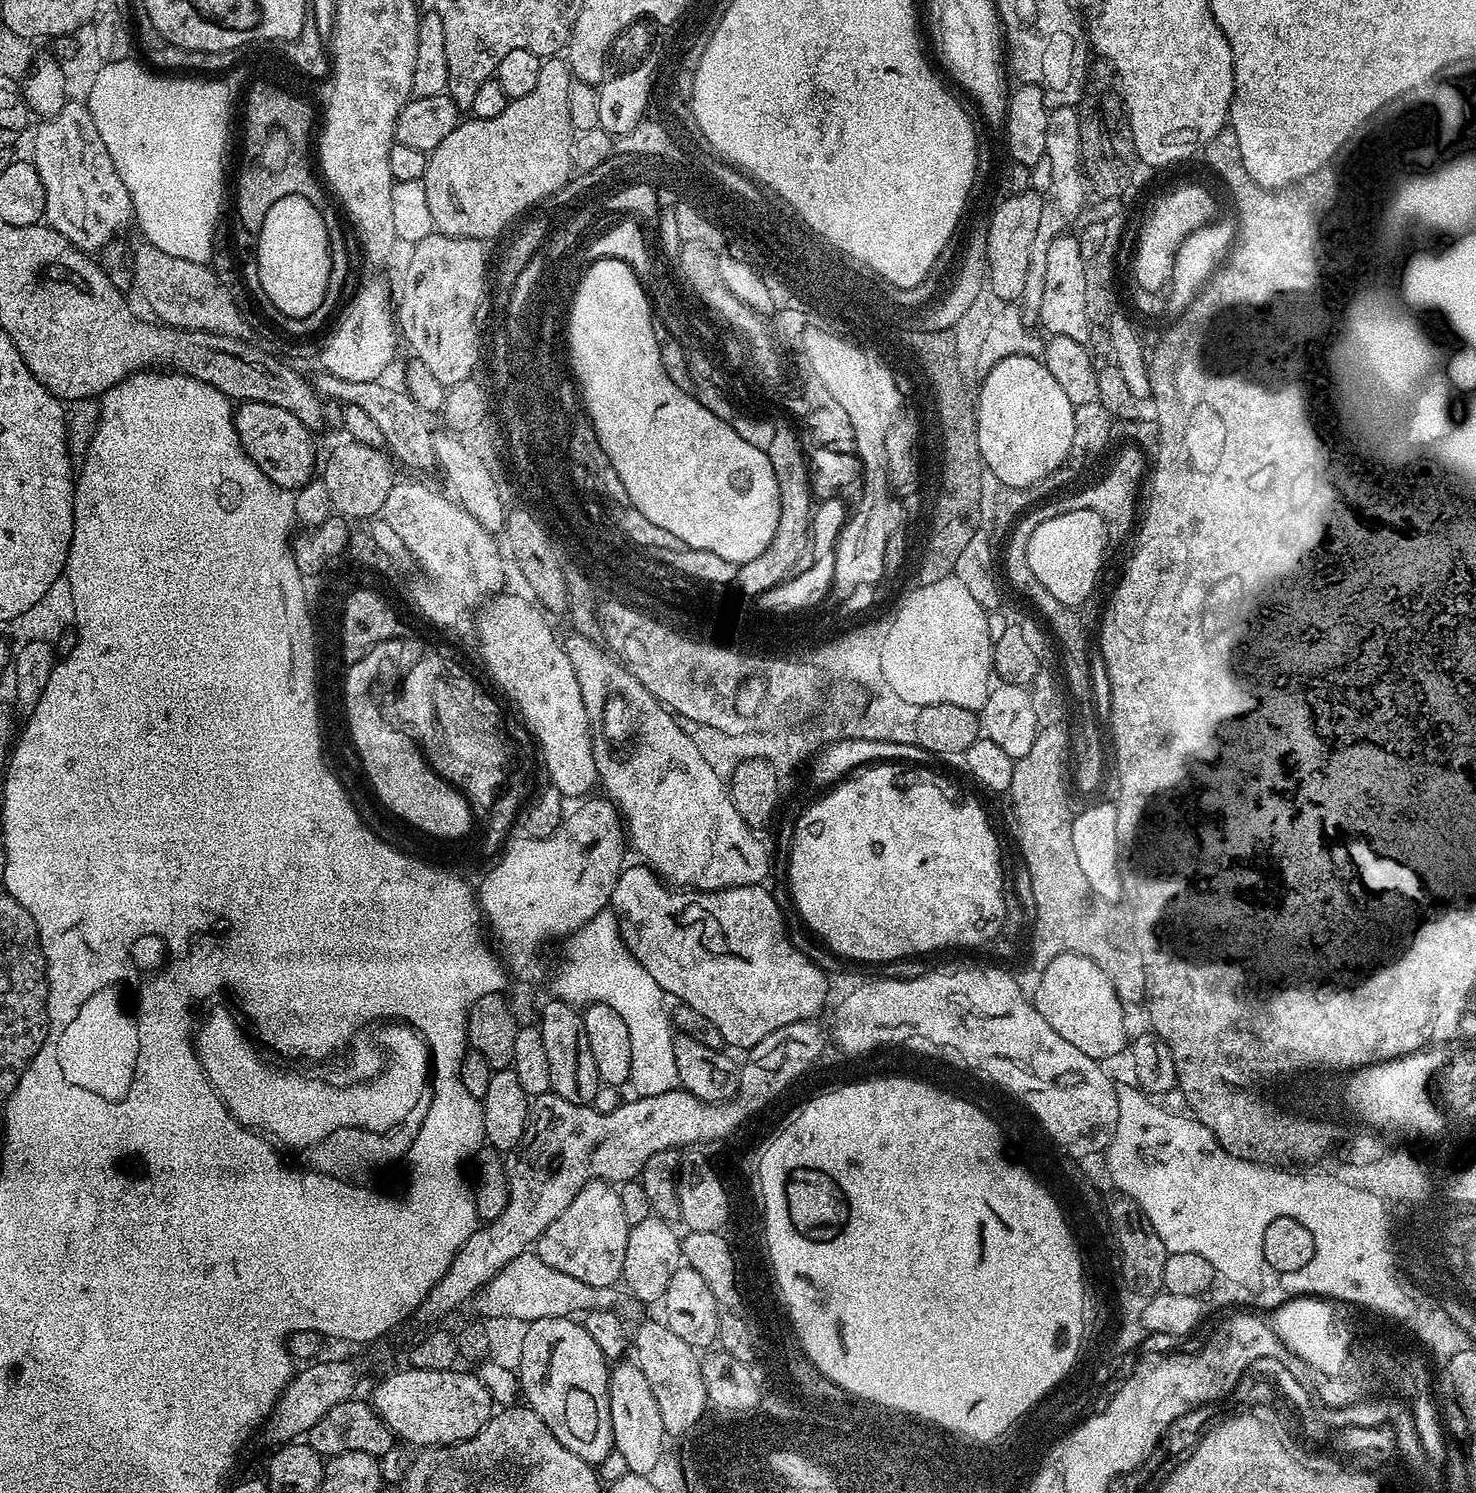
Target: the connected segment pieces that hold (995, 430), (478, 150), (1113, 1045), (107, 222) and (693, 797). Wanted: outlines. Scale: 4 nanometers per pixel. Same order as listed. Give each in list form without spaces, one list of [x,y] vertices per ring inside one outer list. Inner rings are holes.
[[[1023,354],[991,366],[975,402],[979,405],[979,438],[986,466],[1010,488],[1029,488],[1065,467],[1072,454],[1076,406],[1066,398],[1043,359]]]
[[[559,55],[541,59],[538,86],[534,86],[526,98],[509,100],[506,110],[502,110],[498,118],[465,119],[429,152],[423,181],[432,227],[437,233],[458,239],[491,239],[501,235],[518,220],[524,204],[535,209],[537,197],[543,196],[547,200],[555,197],[559,193],[556,191],[567,180],[573,179],[572,147],[577,133],[570,122],[570,90],[573,83],[567,59]]]
[[[1064,952],[1061,955],[1064,960],[1057,960],[1054,957],[1043,965],[1044,973],[1041,974],[1040,981],[1036,984],[1036,990],[1034,989],[1034,1003],[1038,1014],[1042,1014],[1042,1018],[1046,1018],[1046,1022],[1050,1022],[1050,1026],[1054,1026],[1054,1030],[1058,1030],[1062,1038],[1066,1038],[1066,1042],[1078,1046],[1082,1054],[1101,1062],[1108,1062],[1111,1056],[1118,1055],[1123,1048],[1124,1051],[1126,1048],[1126,1040],[1124,1044],[1125,1005],[1120,1003],[1111,978],[1094,961],[1073,952]]]
[[[65,102],[54,115],[39,121],[34,163],[46,190],[44,215],[58,234],[92,254],[133,223],[131,196],[114,168],[110,153],[94,126],[87,103]]]
[[[572,636],[569,640],[566,640],[570,666],[574,666],[574,678],[578,678],[578,690],[582,690],[582,702],[586,706],[586,714],[588,715],[589,724],[592,725],[592,732],[604,732],[604,728],[624,728],[624,732],[636,732],[636,740],[640,740],[640,752],[644,752],[644,756],[640,756],[640,752],[636,752],[636,756],[604,756],[604,752],[600,752],[600,748],[592,748],[599,787],[601,789],[604,787],[603,795],[611,800],[620,811],[622,823],[626,829],[626,840],[630,845],[631,851],[633,848],[640,855],[637,857],[647,864],[665,884],[675,886],[681,890],[717,892],[723,888],[764,884],[768,876],[768,852],[764,849],[763,842],[756,837],[759,835],[743,820],[742,815],[738,814],[735,809],[726,780],[714,774],[709,763],[702,758],[701,753],[692,741],[692,732],[688,728],[687,730],[684,729],[683,726],[685,727],[685,725],[660,702],[658,697],[655,697],[642,684],[638,677],[628,672],[616,656],[609,654],[600,644],[599,646],[588,636]],[[600,696],[620,696],[620,700],[624,700],[624,704],[628,704],[628,716],[624,716],[624,720],[628,720],[628,724],[624,724],[624,720],[620,720],[620,724],[616,724],[616,720],[612,720],[612,716],[604,716],[604,720],[600,720]]]

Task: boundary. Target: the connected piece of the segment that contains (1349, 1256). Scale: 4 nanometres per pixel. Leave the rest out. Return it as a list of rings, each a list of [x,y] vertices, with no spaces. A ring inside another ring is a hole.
[[[1237,1156],[1230,1157],[1230,1164],[1224,1166],[1224,1176],[1218,1180],[1120,1180],[1120,1188],[1128,1188],[1140,1204],[1144,1204],[1141,1213],[1154,1226],[1154,1234],[1162,1238],[1162,1246],[1169,1252],[1178,1254],[1202,1254],[1214,1270],[1223,1269],[1232,1280],[1242,1284],[1258,1284],[1259,1261],[1264,1259],[1262,1238],[1266,1234],[1266,1226],[1274,1222],[1274,1218],[1294,1218],[1310,1230],[1314,1238],[1316,1253],[1311,1263],[1301,1270],[1279,1273],[1274,1280],[1275,1290],[1271,1291],[1274,1300],[1270,1302],[1270,1310],[1275,1310],[1292,1298],[1313,1296],[1332,1300],[1336,1288],[1332,1288],[1332,1280],[1338,1277],[1316,1276],[1316,1272],[1342,1272],[1342,1277],[1354,1276],[1358,1280],[1358,1306],[1361,1309],[1372,1305],[1382,1310],[1392,1310],[1392,1292],[1386,1294],[1382,1286],[1388,1286],[1388,1276],[1392,1274],[1391,1261],[1388,1255],[1388,1229],[1385,1225],[1384,1210],[1380,1203],[1364,1192],[1345,1188],[1343,1184],[1333,1180],[1320,1180],[1324,1174],[1320,1170],[1311,1172],[1283,1172],[1280,1166],[1269,1166],[1264,1162],[1243,1160]]]

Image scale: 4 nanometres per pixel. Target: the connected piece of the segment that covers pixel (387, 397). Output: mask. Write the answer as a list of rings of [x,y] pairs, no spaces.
[[[320,370],[311,376],[310,383],[320,399],[338,400],[340,404],[358,405],[370,415],[381,430],[387,449],[400,463],[414,470],[434,468],[436,464],[435,437],[431,434],[425,420],[425,413],[420,411],[405,389],[392,388],[384,385],[383,381],[349,382],[338,378],[337,375]]]

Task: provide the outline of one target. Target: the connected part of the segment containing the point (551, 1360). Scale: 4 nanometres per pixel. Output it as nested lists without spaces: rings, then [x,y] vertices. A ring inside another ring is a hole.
[[[559,1316],[558,1318],[538,1318],[524,1329],[522,1338],[522,1358],[518,1369],[519,1391],[526,1398],[527,1407],[536,1411],[538,1418],[546,1422],[550,1434],[585,1462],[599,1466],[614,1450],[612,1442],[612,1419],[610,1418],[610,1398],[608,1397],[609,1361],[605,1360],[598,1342],[590,1338],[579,1319]]]

